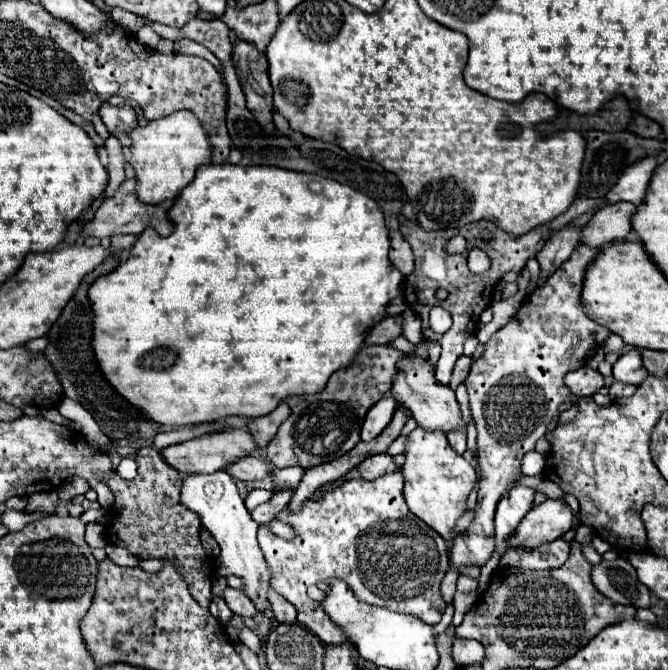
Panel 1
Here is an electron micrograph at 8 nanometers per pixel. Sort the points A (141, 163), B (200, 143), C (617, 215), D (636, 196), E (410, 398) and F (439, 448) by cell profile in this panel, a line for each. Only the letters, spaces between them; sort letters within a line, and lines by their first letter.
A B
C
D
E
F

